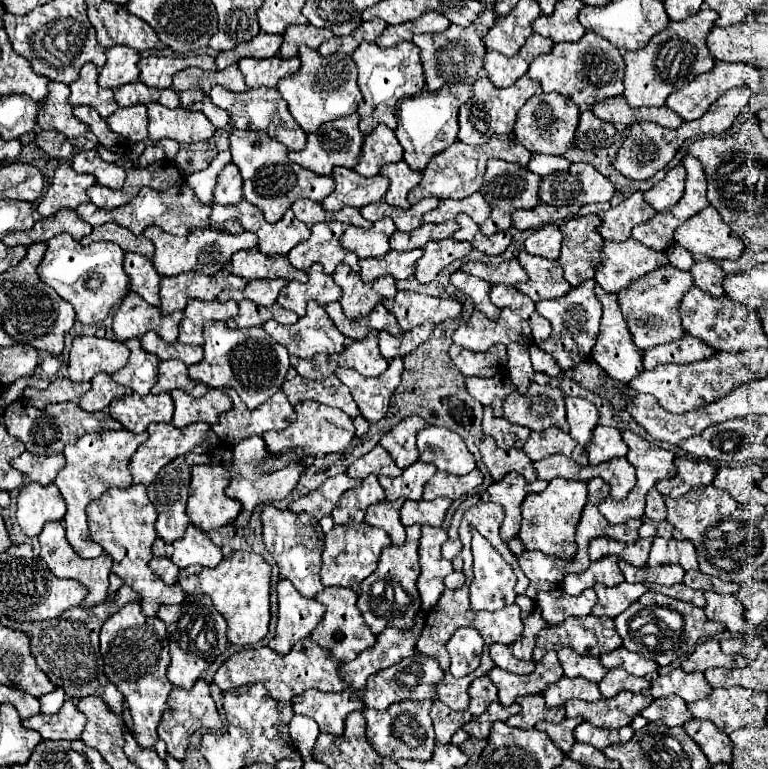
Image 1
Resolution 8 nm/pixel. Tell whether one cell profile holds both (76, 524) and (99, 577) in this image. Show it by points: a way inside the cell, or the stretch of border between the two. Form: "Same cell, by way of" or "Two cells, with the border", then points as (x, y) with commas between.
Two cells, with the border (63, 522), (66, 528), (66, 539), (77, 556), (84, 559), (98, 558), (104, 551)

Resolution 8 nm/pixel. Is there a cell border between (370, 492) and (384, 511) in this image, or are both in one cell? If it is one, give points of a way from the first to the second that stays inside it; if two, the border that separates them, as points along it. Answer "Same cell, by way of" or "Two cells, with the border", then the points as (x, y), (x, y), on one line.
Two cells, with the border (364, 521), (367, 508), (371, 506), (371, 504), (378, 504), (379, 502), (384, 502), (386, 499)

